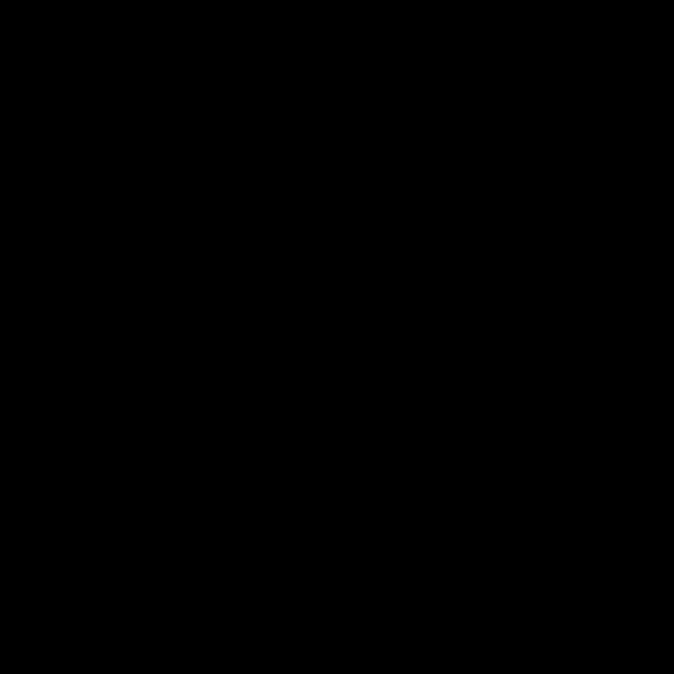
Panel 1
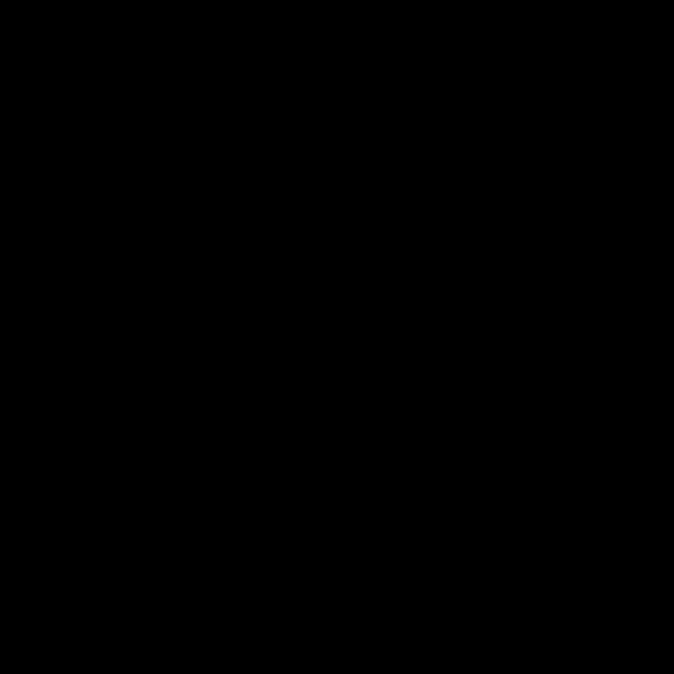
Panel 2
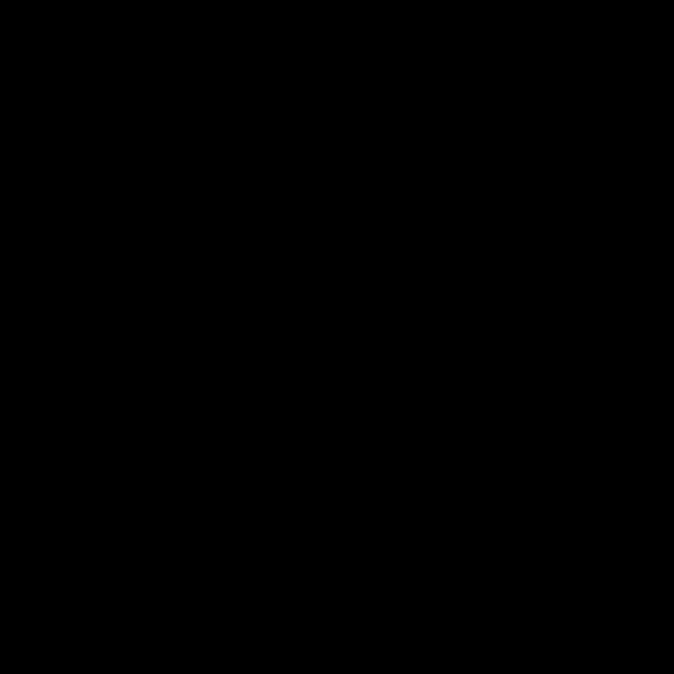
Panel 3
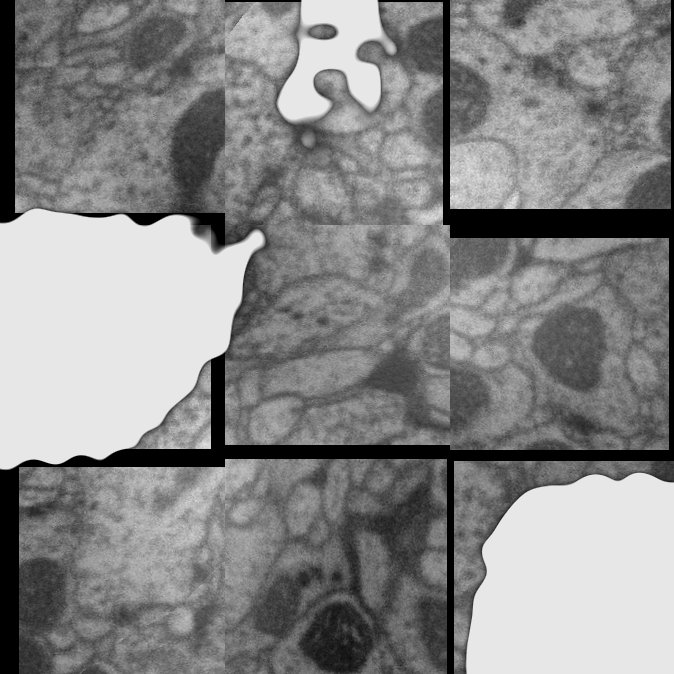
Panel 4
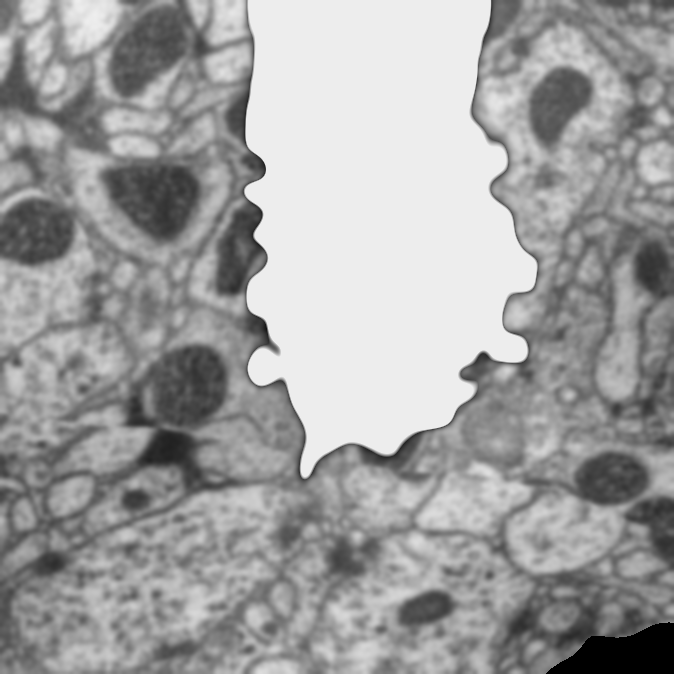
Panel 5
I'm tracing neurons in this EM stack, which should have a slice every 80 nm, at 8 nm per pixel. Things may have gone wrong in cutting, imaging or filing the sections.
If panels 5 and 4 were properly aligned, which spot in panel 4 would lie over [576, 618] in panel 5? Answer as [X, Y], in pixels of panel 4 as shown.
[328, 200]

